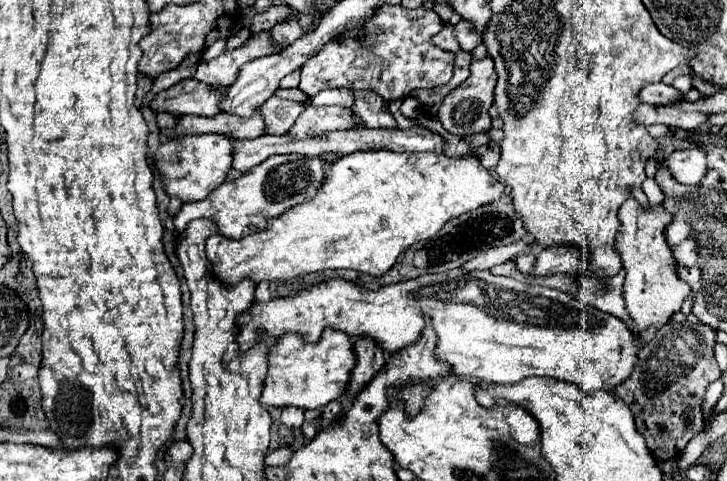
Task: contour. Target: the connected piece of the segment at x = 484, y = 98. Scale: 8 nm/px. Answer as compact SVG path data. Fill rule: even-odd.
M486 57L482 61L474 61L470 67L470 77L458 89L454 89L450 97L446 97L446 101L438 111L438 119L444 125L444 129L458 137L490 131L492 119L488 115L488 109L494 103L494 85L496 85L496 73L494 73L492 59Z

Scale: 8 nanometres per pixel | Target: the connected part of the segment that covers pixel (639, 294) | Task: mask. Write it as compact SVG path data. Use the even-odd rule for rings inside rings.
M630 199L620 207L618 219L622 225L618 229L614 249L618 251L622 269L626 271L624 279L626 311L634 319L638 333L650 327L660 329L670 321L674 313L680 311L684 299L690 293L690 285L676 275L676 261L664 239L664 227L670 223L670 215L664 211L664 207L644 211L638 203Z

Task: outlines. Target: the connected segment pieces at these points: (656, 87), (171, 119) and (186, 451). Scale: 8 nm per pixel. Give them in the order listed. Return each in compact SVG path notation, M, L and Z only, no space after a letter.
M654 83L654 85L646 85L640 89L638 93L642 103L650 103L650 105L672 105L672 103L680 103L682 93L678 89L674 89L672 85L666 83Z
M156 113L156 123L160 129L174 129L178 123L178 117L172 113Z
M174 441L168 447L168 455L170 455L170 459L174 459L178 463L186 463L192 455L192 447L188 445L188 441Z

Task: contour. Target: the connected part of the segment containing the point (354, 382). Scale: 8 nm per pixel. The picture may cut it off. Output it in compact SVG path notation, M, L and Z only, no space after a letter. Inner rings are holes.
M360 337L354 343L354 355L356 355L356 365L350 373L350 381L348 381L348 389L346 389L346 395L350 399L356 399L356 395L386 365L384 353L378 349L378 345L374 345L374 341L366 341L366 337Z

